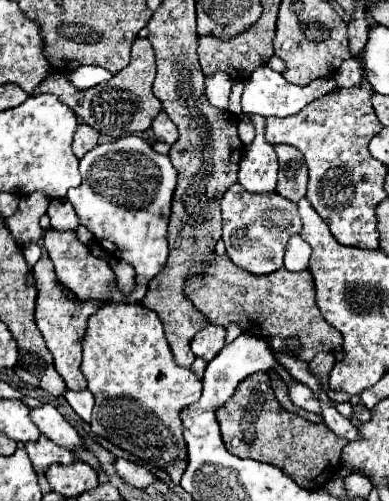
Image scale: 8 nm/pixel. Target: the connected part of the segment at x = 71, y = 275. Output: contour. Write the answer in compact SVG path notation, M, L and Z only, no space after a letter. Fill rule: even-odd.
M48 229L44 233L44 249L46 249L46 253L50 255L50 259L54 263L58 281L64 283L64 287L68 287L74 295L78 295L78 299L102 299L102 301L136 303L140 302L140 299L146 293L146 287L140 287L140 285L136 285L136 289L130 295L118 293L118 289L110 285L112 279L114 279L114 273L108 267L108 263L104 259L92 255L90 249L82 241L78 241L74 231Z

